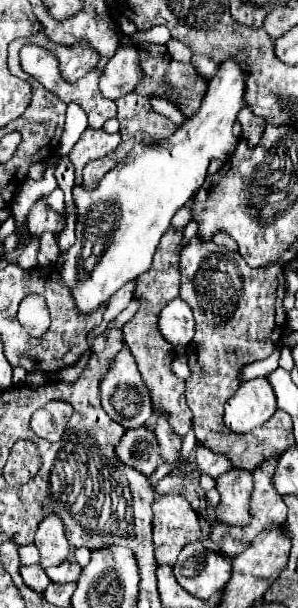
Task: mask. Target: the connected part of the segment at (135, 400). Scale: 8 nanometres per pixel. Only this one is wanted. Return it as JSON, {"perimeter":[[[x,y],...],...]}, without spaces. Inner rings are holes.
{"perimeter":[[[122,348],[120,354],[116,354],[116,358],[112,362],[112,368],[104,376],[104,382],[100,384],[100,398],[102,398],[104,412],[114,422],[118,422],[120,426],[124,426],[126,430],[140,428],[140,426],[148,424],[150,416],[154,414],[150,398],[148,398],[148,390],[144,390],[144,382],[140,378],[138,366],[136,366],[132,354],[128,354],[128,348]]]}

